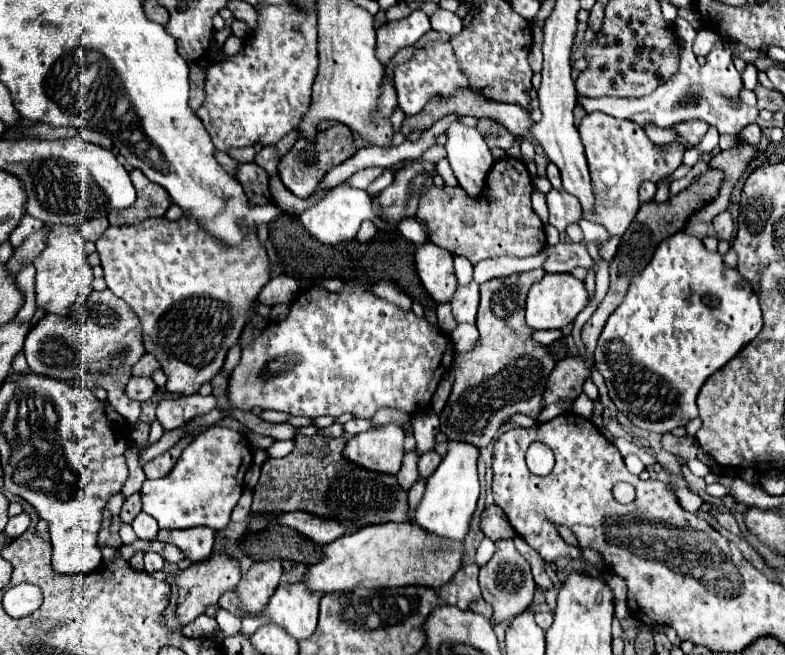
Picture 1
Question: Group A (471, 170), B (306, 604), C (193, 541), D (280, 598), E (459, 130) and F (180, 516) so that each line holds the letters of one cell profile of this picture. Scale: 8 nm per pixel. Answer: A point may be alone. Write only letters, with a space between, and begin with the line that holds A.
A E
B D
C
F

